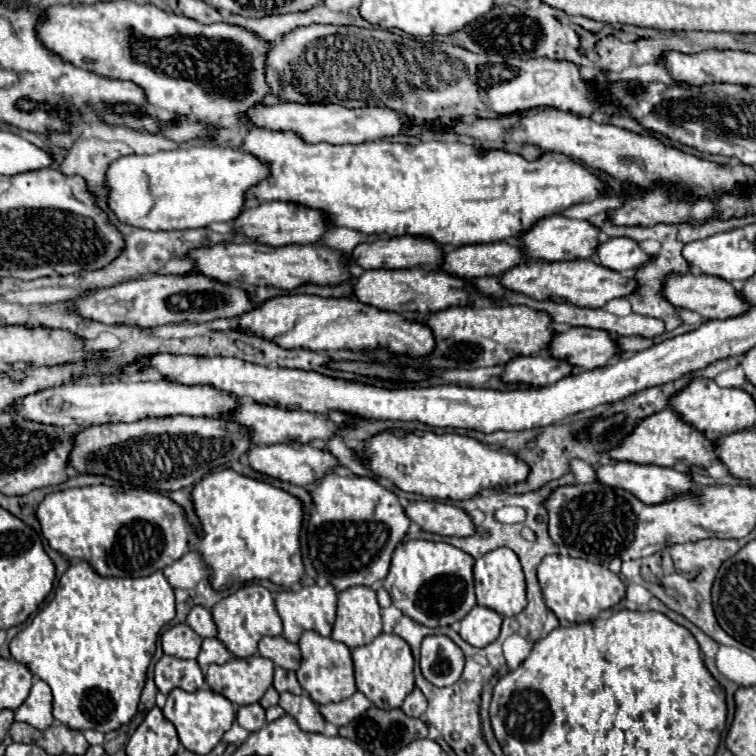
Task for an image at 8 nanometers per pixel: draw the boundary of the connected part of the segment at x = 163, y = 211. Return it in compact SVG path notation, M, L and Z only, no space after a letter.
M182 146L172 152L156 154L132 154L122 156L110 164L106 184L110 188L110 208L124 224L134 224L146 230L184 230L184 228L206 228L214 222L230 222L238 218L246 204L246 192L270 176L270 164L262 162L250 152L242 152L232 146Z

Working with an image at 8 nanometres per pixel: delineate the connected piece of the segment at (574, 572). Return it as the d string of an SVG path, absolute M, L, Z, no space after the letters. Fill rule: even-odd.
M560 554L546 556L540 562L538 582L540 582L546 606L558 616L560 624L564 624L564 618L566 618L566 622L572 622L572 624L590 622L602 610L616 606L626 594L626 586L618 574L614 574L608 568L594 564L590 560L560 556Z

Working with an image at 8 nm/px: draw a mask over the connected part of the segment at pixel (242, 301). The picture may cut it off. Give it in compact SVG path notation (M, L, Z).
M154 274L150 278L128 280L112 288L96 290L78 298L78 310L84 318L104 324L136 324L142 328L196 322L206 324L216 318L238 318L250 312L256 304L248 298L248 292L238 286L228 286L212 280L204 274Z

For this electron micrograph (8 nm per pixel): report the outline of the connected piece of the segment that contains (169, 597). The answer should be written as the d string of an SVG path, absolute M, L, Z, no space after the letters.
M80 560L60 578L50 604L12 638L10 654L50 686L54 694L54 718L58 722L72 730L92 728L106 734L134 718L146 682L146 670L156 652L158 634L174 616L174 588L162 570L144 578L108 578Z

